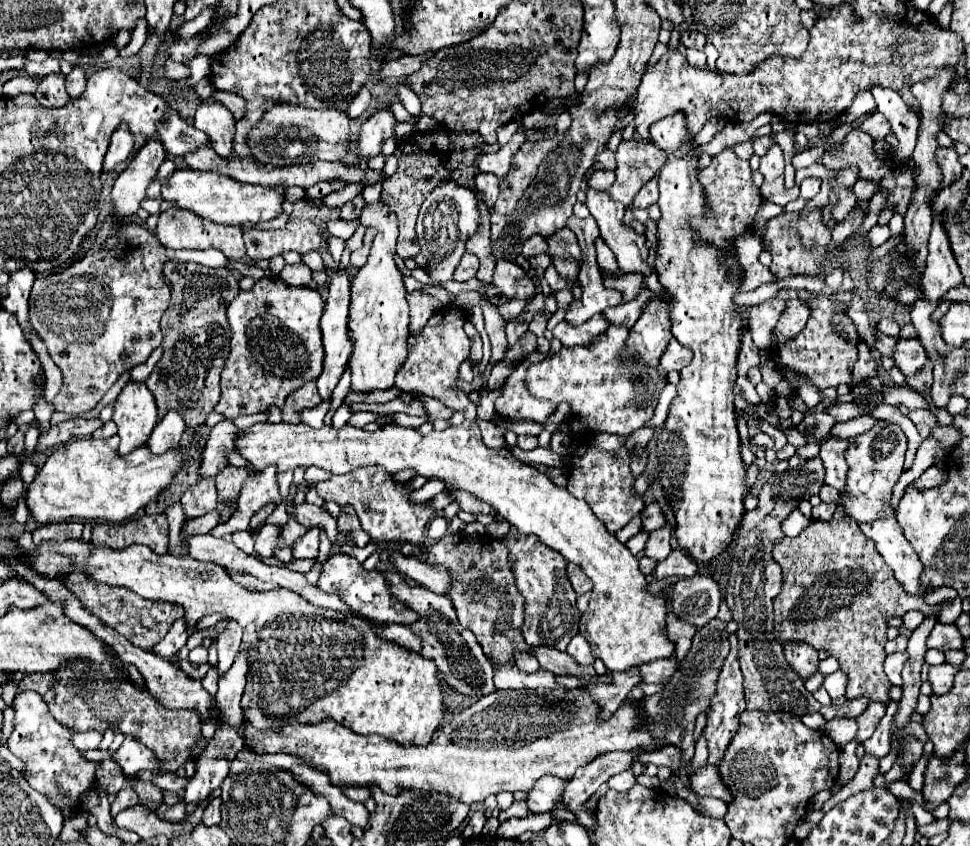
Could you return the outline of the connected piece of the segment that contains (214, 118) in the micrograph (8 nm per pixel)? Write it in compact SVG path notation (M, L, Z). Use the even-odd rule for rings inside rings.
M201 103L195 113L195 127L199 131L205 131L205 135L211 139L209 147L215 149L217 155L227 159L233 153L235 119L231 111L225 109L221 103L213 105Z

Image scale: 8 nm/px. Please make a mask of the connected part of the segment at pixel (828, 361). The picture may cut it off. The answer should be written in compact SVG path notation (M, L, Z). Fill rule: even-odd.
M815 297L809 305L809 321L801 329L799 335L789 339L785 345L771 349L771 359L779 369L795 371L801 377L807 377L817 389L827 389L827 387L837 387L841 383L851 383L851 371L857 361L857 347L847 343L845 339L839 337L835 331L831 319L835 311L845 311L845 303L835 303L827 297Z

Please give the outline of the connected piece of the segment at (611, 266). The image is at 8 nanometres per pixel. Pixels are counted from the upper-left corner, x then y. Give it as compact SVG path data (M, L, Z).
M595 239L595 251L597 251L597 263L599 263L599 267L609 269L609 271L617 271L615 257L613 257L611 249L603 243L603 239Z

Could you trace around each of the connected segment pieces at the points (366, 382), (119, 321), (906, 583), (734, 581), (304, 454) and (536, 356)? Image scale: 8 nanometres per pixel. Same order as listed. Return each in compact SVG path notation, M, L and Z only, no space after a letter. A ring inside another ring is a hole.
M381 201L365 205L361 213L361 225L377 227L369 259L351 281L351 305L349 305L349 331L353 341L353 353L349 359L351 369L351 391L369 393L375 389L391 389L393 377L407 359L407 337L409 337L409 305L403 275L395 267L395 239L397 225L395 213Z
M107 217L97 231L95 245L81 259L77 259L69 269L59 275L35 281L29 297L29 317L35 331L45 341L51 359L63 373L63 385L53 401L55 411L63 411L67 415L91 411L111 389L111 385L121 377L123 371L145 363L151 351L161 345L159 321L169 307L169 287L163 283L161 271L163 263L172 258L183 262L200 262L199 264L211 268L225 267L228 263L228 259L218 249L201 250L199 260L199 251L167 249L159 243L157 237L153 237L153 233L147 231L147 227L135 223L117 227ZM109 237L119 237L119 245L111 251L105 251L101 249L101 245Z
M887 511L883 519L875 519L871 523L859 523L859 529L875 543L879 555L895 571L895 577L905 587L905 591L911 595L925 597L919 583L919 577L923 573L921 561L915 555L911 543L907 543L903 529L895 519L895 513Z
M819 457L809 459L803 467L791 469L785 473L773 475L759 493L759 505L743 515L737 541L733 541L729 563L723 563L725 567L725 601L733 613L733 621L737 621L737 639L739 639L739 665L745 677L743 689L745 689L745 701L747 709L767 709L767 711L791 711L795 715L803 713L815 713L819 711L827 721L835 717L853 717L849 703L831 709L831 705L823 707L815 701L815 697L805 689L803 679L787 667L787 659L783 655L783 647L773 637L773 599L781 591L781 567L775 563L771 551L773 545L783 539L781 523L783 519L797 509L797 505L803 499L809 499L811 495L817 495L821 485L825 481L825 469ZM751 649L751 653L749 653ZM785 699L785 701L781 701Z
M463 421L445 431L431 431L425 437L419 429L401 425L387 425L369 433L349 425L343 429L335 429L333 425L313 429L305 423L255 423L237 433L235 449L255 471L277 465L277 471L283 473L315 465L339 475L365 465L381 465L389 473L411 467L419 475L441 477L447 485L469 491L477 499L493 505L499 517L509 521L517 531L537 535L539 541L585 571L593 581L593 591L589 609L581 617L579 633L591 645L593 657L605 663L607 671L627 671L639 663L667 659L675 651L675 645L667 639L665 599L645 591L647 579L639 571L639 563L631 551L603 527L585 501L557 487L537 467L521 463L511 451L485 447L481 431L473 421Z
M531 353L531 357L521 361L513 369L513 373L509 375L509 379L505 381L505 387L503 387L503 395L495 401L495 411L503 419L509 419L509 421L527 419L527 421L535 421L535 423L545 425L547 419L555 413L557 405L541 401L541 399L535 399L527 391L527 381L525 381L527 367L531 363L543 361L543 359L545 357L541 357L541 353Z

